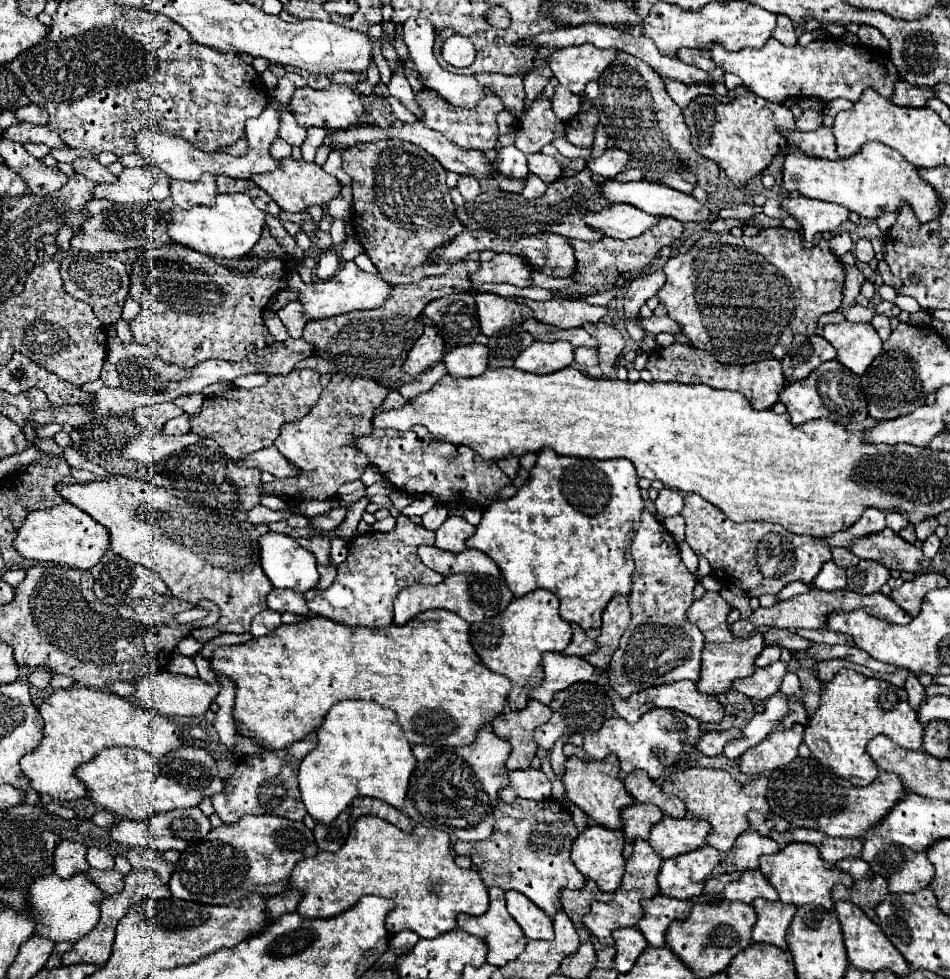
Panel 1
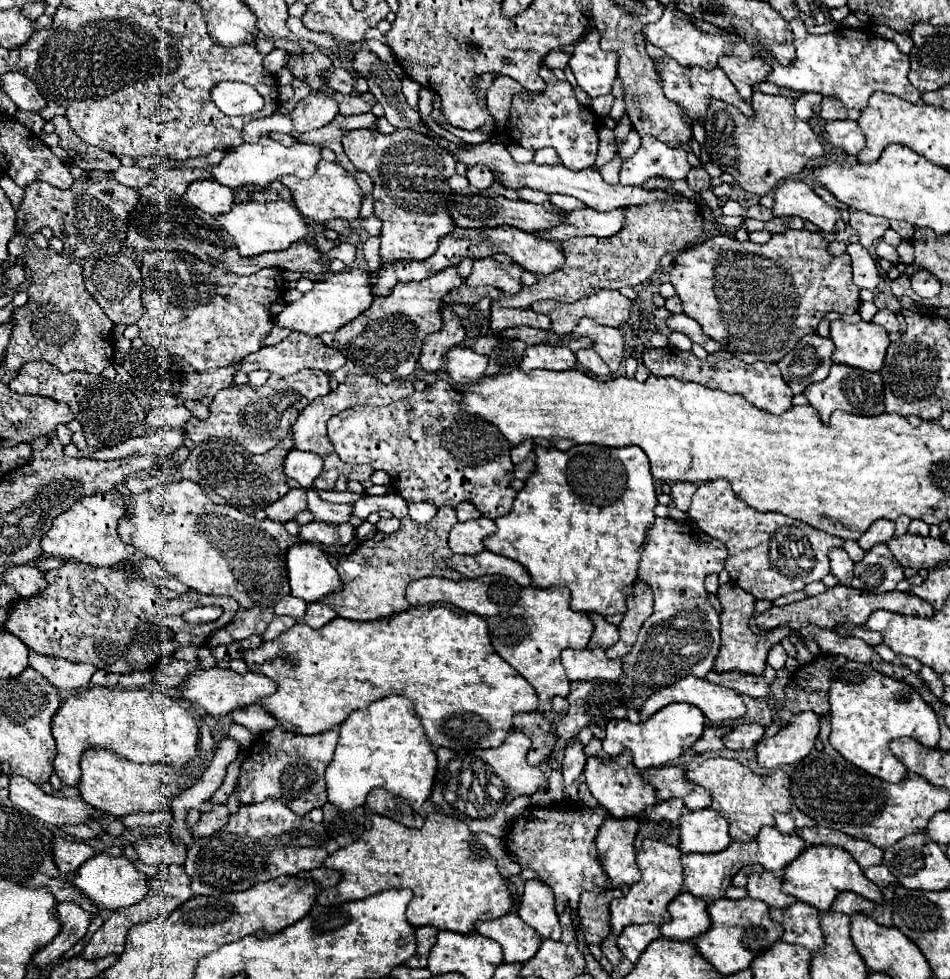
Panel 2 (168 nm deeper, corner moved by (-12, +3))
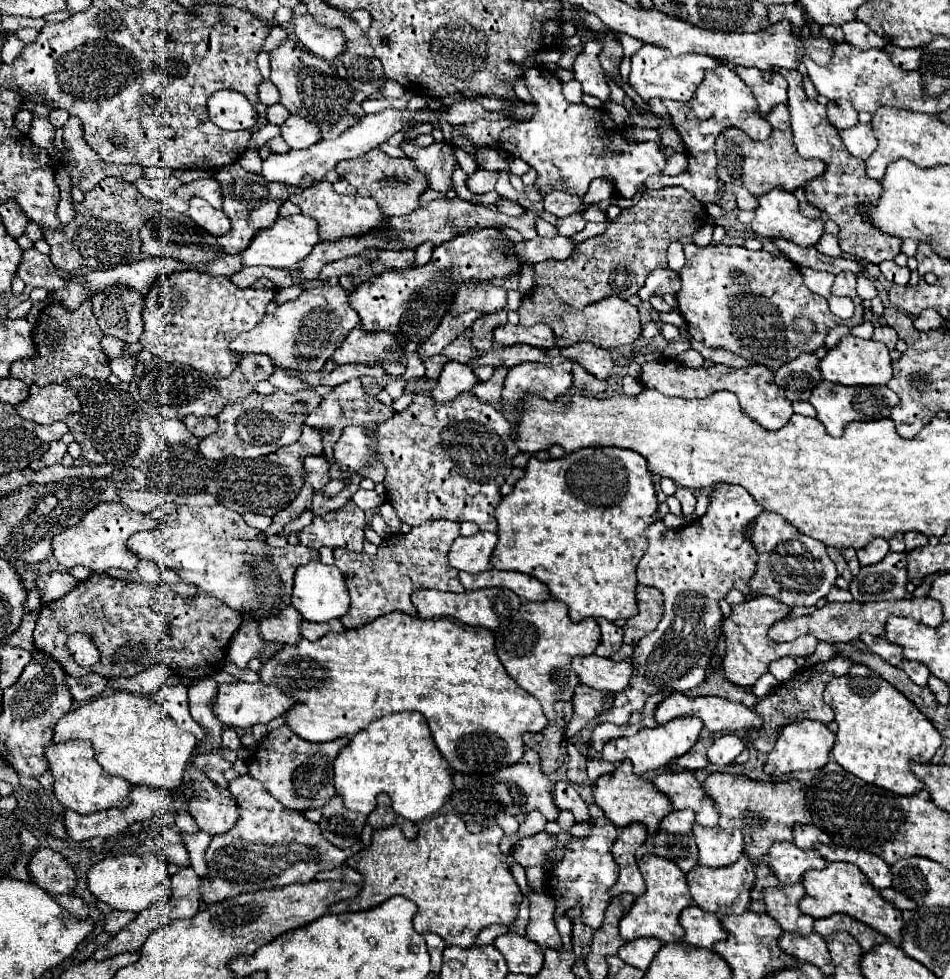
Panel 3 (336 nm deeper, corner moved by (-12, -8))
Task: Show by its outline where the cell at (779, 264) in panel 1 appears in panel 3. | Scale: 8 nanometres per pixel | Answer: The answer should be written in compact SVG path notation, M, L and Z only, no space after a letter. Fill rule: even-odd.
M693 243L683 249L687 259L679 271L683 287L675 297L687 321L687 331L691 331L693 339L699 339L707 347L727 349L747 361L777 371L801 353L815 353L823 347L831 327L839 323L849 327L863 323L865 313L861 299L855 293L855 275L849 271L841 271L831 287L833 295L847 295L855 303L855 315L849 321L843 321L829 311L825 297L813 293L803 283L799 265L783 253L771 255L767 251L747 251L739 245L697 247ZM807 319L815 325L815 331ZM797 325L805 335L797 331ZM811 331L813 335L809 335Z

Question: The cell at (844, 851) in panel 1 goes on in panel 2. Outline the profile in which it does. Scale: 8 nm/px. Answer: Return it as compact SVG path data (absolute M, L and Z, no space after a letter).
M853 840L853 844L849 844L847 850L857 860L857 864L863 868L869 868L873 864L881 864L881 860L883 860L883 850L869 844L869 842L863 842L863 840Z

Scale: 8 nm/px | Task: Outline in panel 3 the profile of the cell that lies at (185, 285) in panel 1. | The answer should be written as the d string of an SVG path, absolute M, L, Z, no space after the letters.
M175 271L175 273L163 275L157 281L153 281L153 285L145 295L145 307L143 307L145 331L139 343L143 345L143 349L151 351L153 355L157 355L167 363L181 363L209 375L229 377L243 359L241 355L235 355L235 351L229 349L229 343L239 333L251 331L265 317L265 307L273 299L275 291L277 287L267 277L261 277L251 287L243 289L235 285L229 277L199 275L197 271Z

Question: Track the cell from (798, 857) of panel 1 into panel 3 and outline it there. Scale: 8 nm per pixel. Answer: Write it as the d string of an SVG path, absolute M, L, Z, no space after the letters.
M829 863L825 869L807 871L801 879L805 887L805 897L799 901L799 909L813 919L829 917L833 913L847 913L857 921L867 923L869 927L875 927L879 933L887 935L893 945L899 947L899 935L901 935L901 919L899 909L895 909L891 903L887 903L879 891L869 883L869 879L855 867L853 863Z

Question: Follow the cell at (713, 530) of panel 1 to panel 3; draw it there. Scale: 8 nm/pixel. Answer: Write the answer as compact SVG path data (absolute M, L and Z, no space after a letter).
M763 511L755 521L747 525L745 535L751 539L759 553L759 565L749 581L747 597L769 595L787 607L815 605L835 585L837 571L835 563L827 555L827 547L821 541L799 533L781 515Z

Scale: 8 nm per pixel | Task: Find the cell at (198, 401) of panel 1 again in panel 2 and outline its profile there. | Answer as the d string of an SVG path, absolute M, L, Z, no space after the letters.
M189 400L189 402L185 404L185 408L189 408L189 412L191 412L195 418L199 418L199 420L207 420L207 418L209 418L209 408L203 406L203 404L197 402L197 400Z

